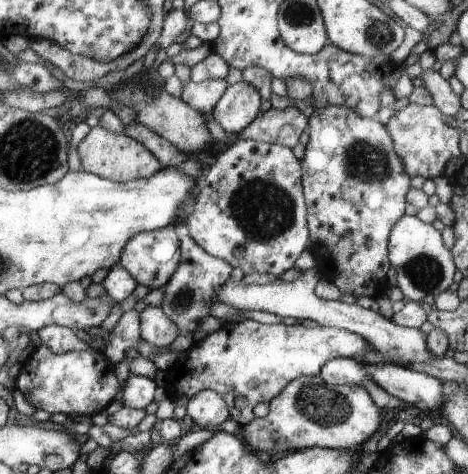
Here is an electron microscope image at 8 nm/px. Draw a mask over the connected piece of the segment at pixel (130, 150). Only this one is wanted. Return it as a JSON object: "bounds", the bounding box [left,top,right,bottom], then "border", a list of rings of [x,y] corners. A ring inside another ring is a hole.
{"bounds":[75,126,163,183],"border":[[[101,126],[91,128],[75,149],[81,160],[81,170],[119,183],[149,178],[163,168],[162,162],[139,140],[127,134],[110,132]]]}

